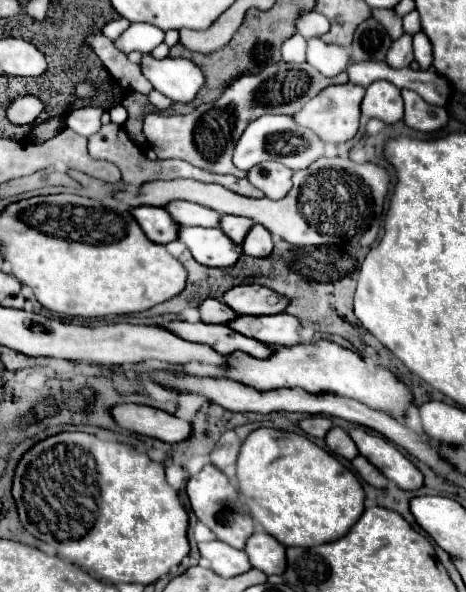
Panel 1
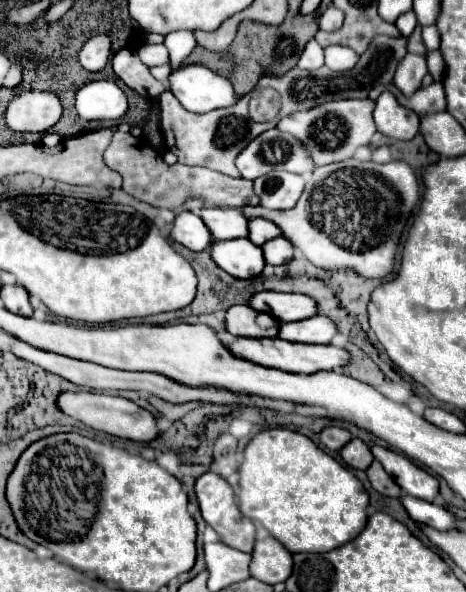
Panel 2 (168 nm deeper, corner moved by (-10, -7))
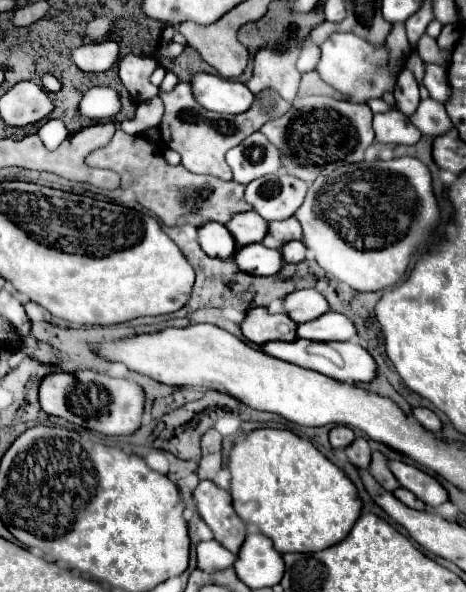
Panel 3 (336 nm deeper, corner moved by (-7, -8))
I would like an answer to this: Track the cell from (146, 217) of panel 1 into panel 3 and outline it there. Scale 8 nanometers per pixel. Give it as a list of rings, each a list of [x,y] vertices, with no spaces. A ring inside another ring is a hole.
[[[201,224],[197,230],[197,240],[199,246],[205,254],[217,256],[217,258],[229,258],[235,252],[235,242],[233,236],[227,232],[223,224]]]

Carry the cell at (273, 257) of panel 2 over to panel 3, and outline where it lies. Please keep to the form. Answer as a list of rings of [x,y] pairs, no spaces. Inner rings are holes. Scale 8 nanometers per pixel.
[[[293,240],[285,244],[285,248],[281,248],[281,256],[283,256],[283,262],[301,262],[305,258],[305,246]]]

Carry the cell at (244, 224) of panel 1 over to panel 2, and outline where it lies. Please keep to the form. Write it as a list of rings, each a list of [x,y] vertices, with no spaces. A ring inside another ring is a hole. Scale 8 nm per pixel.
[[[262,217],[252,219],[252,223],[250,223],[250,235],[248,235],[248,239],[252,243],[264,245],[266,241],[270,241],[274,237],[282,237],[282,229],[274,221],[262,219]]]

